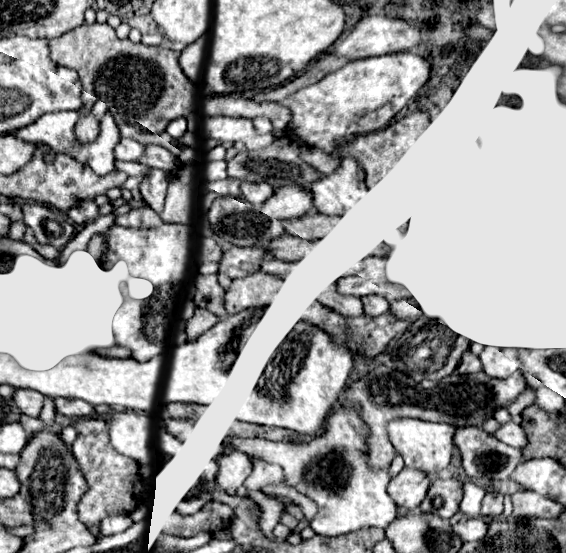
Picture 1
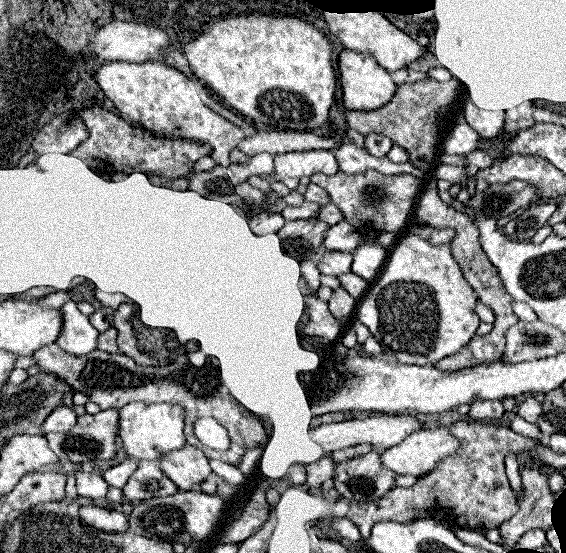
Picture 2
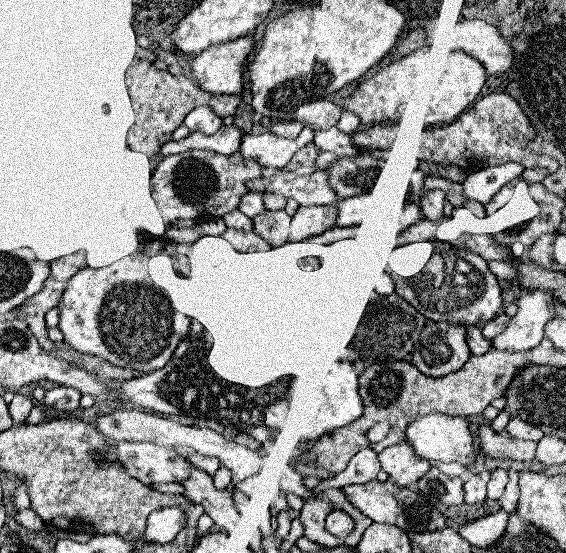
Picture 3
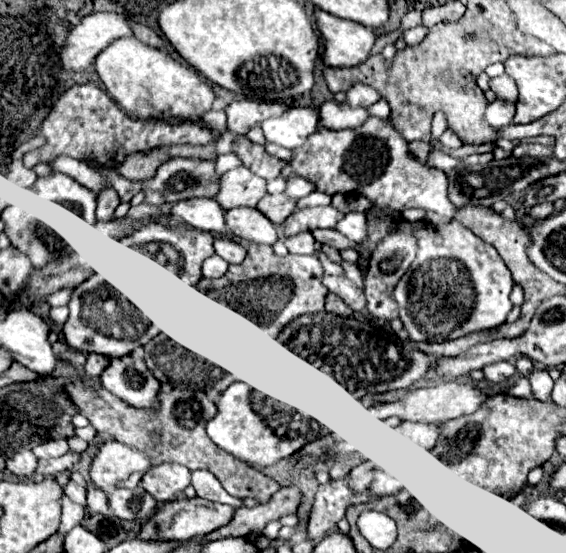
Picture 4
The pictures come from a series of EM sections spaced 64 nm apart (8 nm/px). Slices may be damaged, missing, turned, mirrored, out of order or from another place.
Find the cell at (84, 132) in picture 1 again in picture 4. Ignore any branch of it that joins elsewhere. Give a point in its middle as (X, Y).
(504, 87)

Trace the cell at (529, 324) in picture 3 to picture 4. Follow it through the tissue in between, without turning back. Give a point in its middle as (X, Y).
(24, 336)

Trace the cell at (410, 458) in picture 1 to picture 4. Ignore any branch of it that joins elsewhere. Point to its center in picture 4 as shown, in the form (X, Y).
(113, 463)

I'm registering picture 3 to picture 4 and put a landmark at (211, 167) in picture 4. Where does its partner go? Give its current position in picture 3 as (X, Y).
(350, 165)

